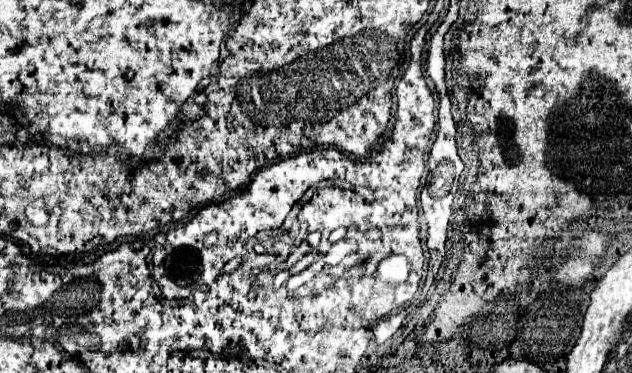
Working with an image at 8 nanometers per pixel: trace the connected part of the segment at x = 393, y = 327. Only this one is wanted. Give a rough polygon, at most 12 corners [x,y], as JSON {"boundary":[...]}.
{"boundary":[[408,311],[386,317],[370,327],[374,341],[382,345],[400,331]]}

